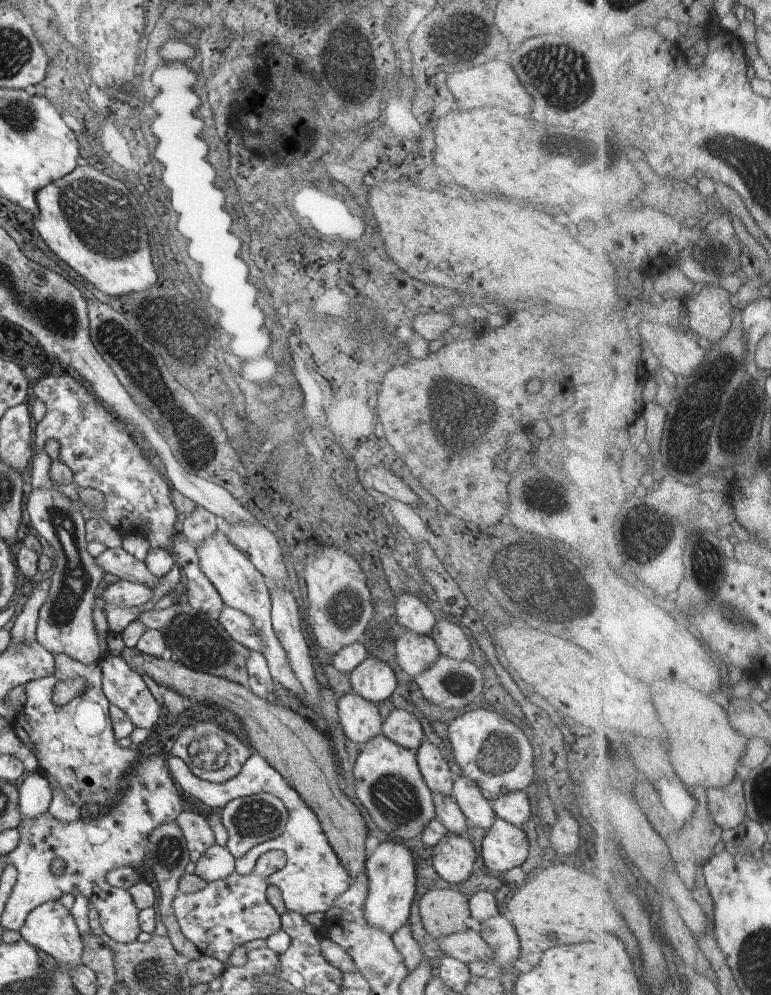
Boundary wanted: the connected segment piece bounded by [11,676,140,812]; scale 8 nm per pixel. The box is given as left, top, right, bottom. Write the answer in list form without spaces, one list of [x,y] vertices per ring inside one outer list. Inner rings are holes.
[[[44,676],[26,683],[26,702],[15,715],[11,728],[38,759],[38,771],[46,778],[57,780],[58,792],[62,792],[66,800],[78,808],[98,804],[101,812],[106,812],[102,804],[113,806],[123,789],[122,778],[139,762],[140,754],[137,746],[118,746],[108,709],[87,695],[76,696],[66,706],[56,706],[52,694],[60,681],[58,676]]]

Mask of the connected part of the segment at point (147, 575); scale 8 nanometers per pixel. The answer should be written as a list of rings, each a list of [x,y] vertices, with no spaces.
[[[119,544],[110,546],[102,556],[98,556],[95,560],[106,574],[118,576],[120,580],[144,584],[151,589],[160,584],[160,578],[153,576],[144,562],[136,560]]]

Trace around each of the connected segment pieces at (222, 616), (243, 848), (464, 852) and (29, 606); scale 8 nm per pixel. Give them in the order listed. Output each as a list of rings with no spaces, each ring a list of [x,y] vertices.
[[[225,604],[217,619],[222,628],[236,642],[243,644],[251,651],[258,651],[264,654],[262,638],[256,634],[254,624],[252,624],[250,616],[246,613]]]
[[[266,793],[231,800],[220,810],[220,814],[224,828],[228,832],[228,841],[225,846],[233,854],[235,860],[240,860],[241,856],[248,854],[250,849],[260,842],[267,842],[281,836],[286,829],[288,818],[288,810],[282,800]]]
[[[447,832],[433,846],[433,867],[438,876],[452,886],[468,880],[475,868],[476,851],[468,836]]]
[[[46,578],[34,585],[32,595],[20,610],[20,614],[14,616],[9,623],[12,642],[32,644],[36,641],[35,628],[39,610],[48,598],[50,587],[51,578]]]

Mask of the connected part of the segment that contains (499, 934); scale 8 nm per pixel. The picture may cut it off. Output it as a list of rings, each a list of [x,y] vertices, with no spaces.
[[[496,914],[481,921],[480,933],[494,950],[494,958],[487,962],[469,963],[467,967],[472,977],[498,979],[520,956],[520,943],[515,927],[507,916]]]

